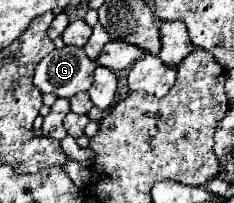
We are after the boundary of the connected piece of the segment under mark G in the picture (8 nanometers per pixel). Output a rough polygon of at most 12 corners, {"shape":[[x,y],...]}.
{"shape":[[81,47],[53,49],[35,69],[41,93],[89,91],[97,63]]}

